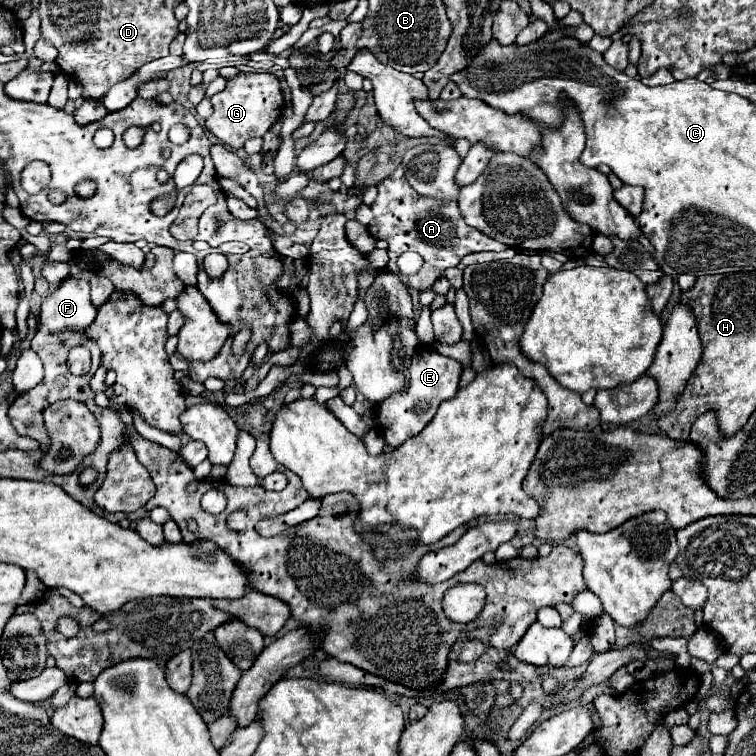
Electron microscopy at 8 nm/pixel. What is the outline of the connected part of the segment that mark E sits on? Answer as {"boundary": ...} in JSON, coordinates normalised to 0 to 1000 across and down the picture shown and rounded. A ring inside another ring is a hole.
{"boundary":[[[552,459],[546,467],[544,483],[541,483],[541,504],[533,517],[517,520],[512,528],[507,528],[501,536],[493,538],[493,546],[499,552],[499,565],[509,581],[509,586],[520,594],[530,591],[538,581],[554,575],[560,565],[573,554],[578,538],[583,530],[599,525],[607,515],[607,501],[610,501],[610,480],[599,478],[597,472],[589,472],[573,459]]]}

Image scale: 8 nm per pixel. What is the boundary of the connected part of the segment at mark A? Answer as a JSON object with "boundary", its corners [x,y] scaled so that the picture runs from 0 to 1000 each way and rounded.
{"boundary":[[[528,218],[515,234],[509,234],[501,245],[499,266],[491,271],[493,276],[493,295],[488,295],[488,308],[496,316],[509,316],[515,321],[515,356],[525,358],[525,340],[536,332],[554,335],[562,348],[554,361],[544,366],[533,366],[530,372],[542,381],[560,385],[567,382],[581,366],[586,366],[589,356],[604,353],[604,348],[628,332],[665,332],[671,329],[668,321],[660,321],[657,316],[644,313],[642,308],[620,300],[604,274],[604,263],[589,263],[578,266],[570,261],[557,261],[552,253],[538,242],[536,226]]]}

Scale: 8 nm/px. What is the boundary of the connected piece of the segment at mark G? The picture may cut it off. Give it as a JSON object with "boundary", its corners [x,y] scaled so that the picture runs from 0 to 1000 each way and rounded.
{"boundary":[[[316,97],[300,104],[300,112],[292,123],[282,126],[279,131],[282,152],[271,157],[271,168],[292,187],[292,192],[319,197],[327,184],[348,181],[351,173],[372,155],[377,142],[374,120],[369,104],[358,97]]]}

